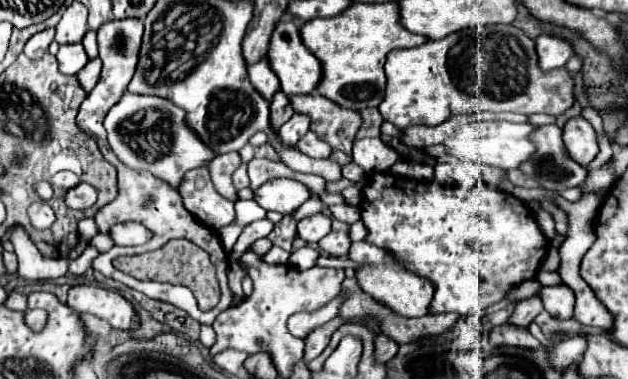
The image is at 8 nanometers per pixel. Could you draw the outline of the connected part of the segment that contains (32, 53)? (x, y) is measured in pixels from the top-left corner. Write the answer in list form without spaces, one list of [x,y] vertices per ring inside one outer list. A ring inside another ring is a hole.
[[[49,27],[49,29],[45,29],[45,31],[37,33],[37,35],[33,35],[33,37],[27,41],[23,53],[25,53],[29,59],[41,59],[43,53],[47,51],[49,43],[53,41],[53,35],[55,35],[55,29],[53,29],[53,27]]]

